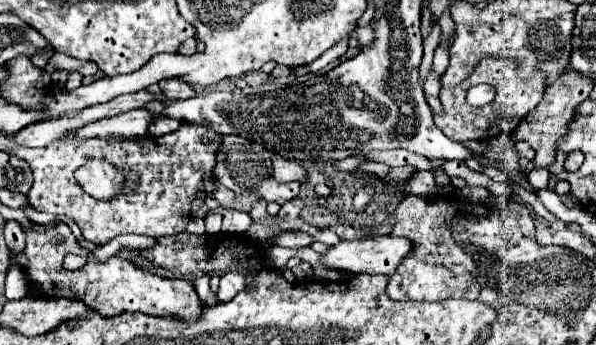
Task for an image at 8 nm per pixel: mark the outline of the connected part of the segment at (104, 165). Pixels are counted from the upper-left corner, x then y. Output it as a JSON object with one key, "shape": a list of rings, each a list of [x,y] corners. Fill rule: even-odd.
{"shape":[[[90,160],[74,172],[76,182],[86,194],[100,200],[112,200],[122,192],[124,172],[106,160]]]}

